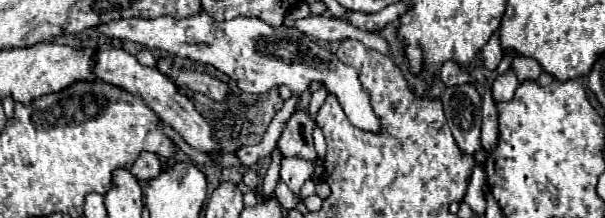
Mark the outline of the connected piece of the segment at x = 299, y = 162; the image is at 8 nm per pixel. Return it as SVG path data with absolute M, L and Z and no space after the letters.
M283 159L281 161L281 179L287 183L287 187L303 201L301 185L313 175L315 165L305 159Z

